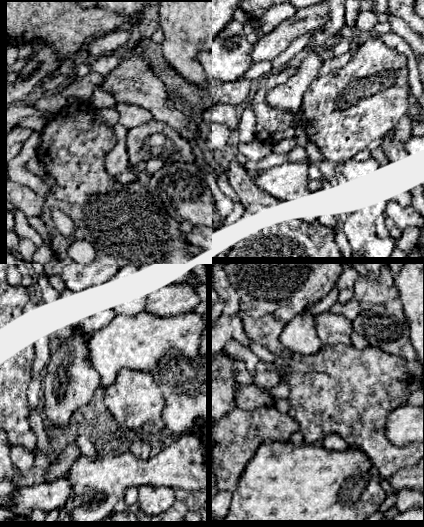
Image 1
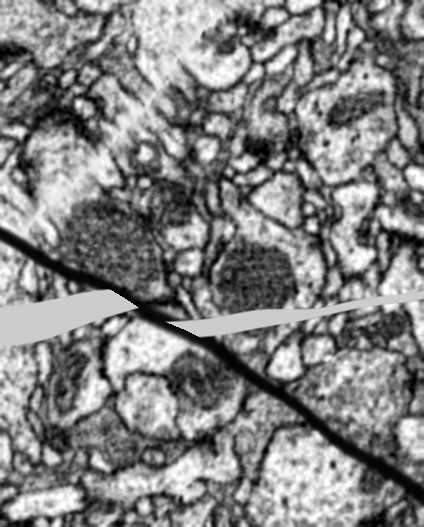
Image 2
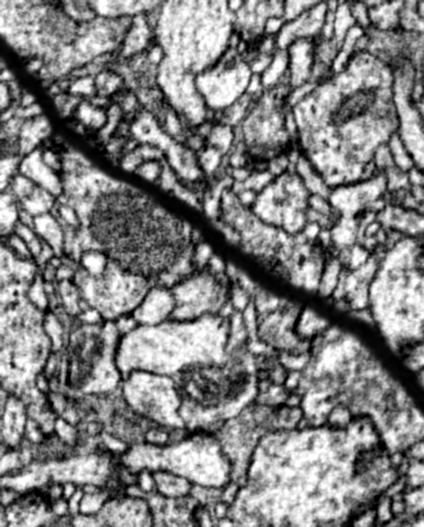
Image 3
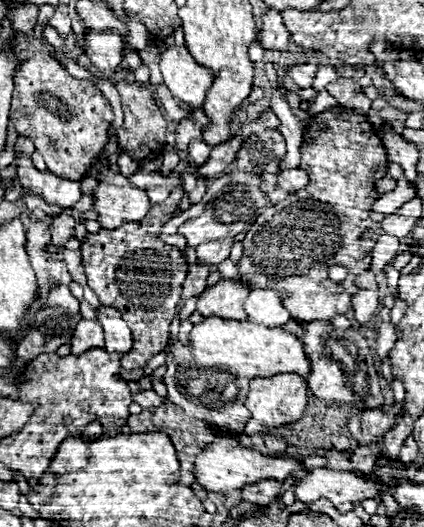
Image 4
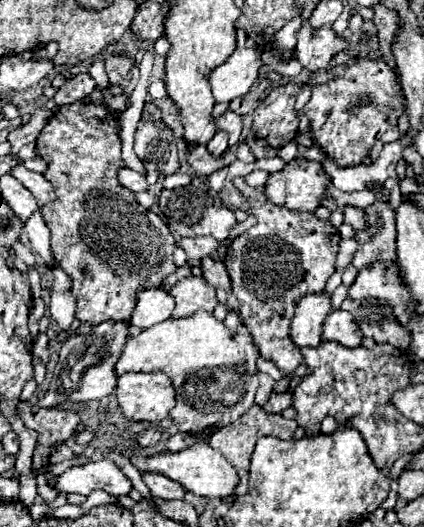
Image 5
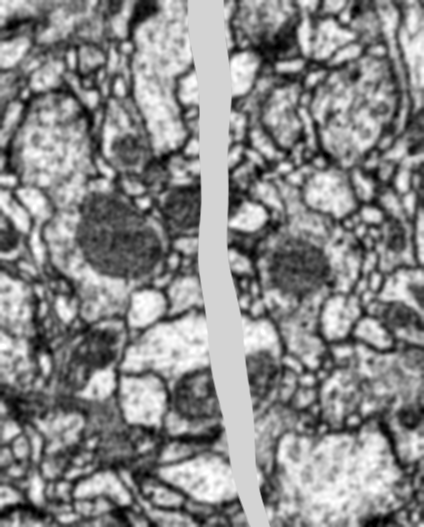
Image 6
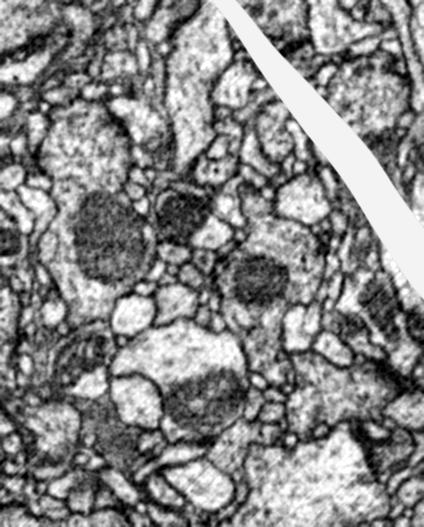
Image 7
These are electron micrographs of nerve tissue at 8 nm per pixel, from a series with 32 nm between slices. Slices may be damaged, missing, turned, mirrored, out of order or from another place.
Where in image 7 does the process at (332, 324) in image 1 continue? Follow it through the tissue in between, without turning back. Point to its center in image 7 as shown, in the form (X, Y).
(332, 348)

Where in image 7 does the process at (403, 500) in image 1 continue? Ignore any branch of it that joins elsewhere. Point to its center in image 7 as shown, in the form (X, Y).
(411, 493)

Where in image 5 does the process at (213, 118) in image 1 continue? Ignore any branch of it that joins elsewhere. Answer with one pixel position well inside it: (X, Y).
(232, 123)

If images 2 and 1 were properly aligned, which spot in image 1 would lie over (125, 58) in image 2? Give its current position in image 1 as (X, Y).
(151, 48)

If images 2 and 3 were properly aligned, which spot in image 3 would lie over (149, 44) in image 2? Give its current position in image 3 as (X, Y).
(169, 56)

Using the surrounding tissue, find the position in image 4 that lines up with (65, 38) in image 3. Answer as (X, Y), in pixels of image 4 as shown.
(351, 27)

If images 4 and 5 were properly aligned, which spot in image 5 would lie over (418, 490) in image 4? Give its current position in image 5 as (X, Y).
(0, 480)

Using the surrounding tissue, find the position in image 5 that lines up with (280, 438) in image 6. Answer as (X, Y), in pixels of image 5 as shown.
(257, 443)

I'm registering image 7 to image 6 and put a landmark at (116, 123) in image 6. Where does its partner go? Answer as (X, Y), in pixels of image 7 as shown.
(144, 125)

